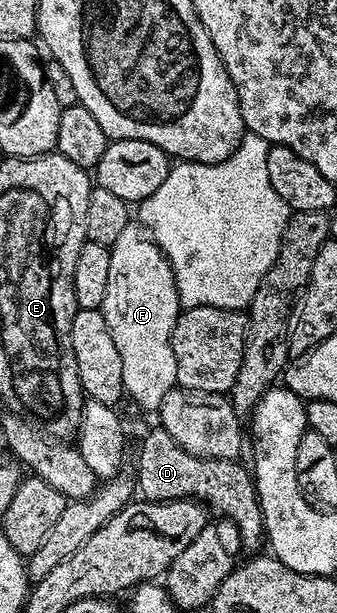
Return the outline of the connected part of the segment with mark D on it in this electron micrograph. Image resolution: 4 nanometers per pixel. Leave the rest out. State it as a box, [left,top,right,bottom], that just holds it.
[134,425,266,553]

